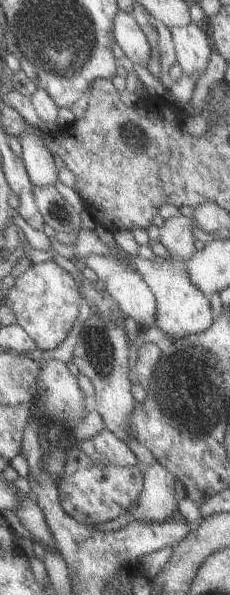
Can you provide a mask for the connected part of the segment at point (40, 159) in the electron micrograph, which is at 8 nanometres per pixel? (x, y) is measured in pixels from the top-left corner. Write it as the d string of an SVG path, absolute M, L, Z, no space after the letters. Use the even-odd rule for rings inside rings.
M27 123L27 129L19 133L20 158L24 165L27 177L32 185L54 187L57 181L57 166L53 154L39 139L42 132Z

